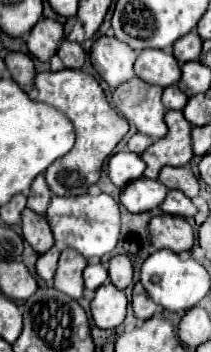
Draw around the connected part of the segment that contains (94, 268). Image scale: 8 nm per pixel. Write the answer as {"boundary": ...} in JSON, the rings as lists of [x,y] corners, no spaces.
{"boundary":[[[100,263],[88,265],[88,267],[84,269],[84,285],[86,285],[86,289],[90,289],[90,291],[96,291],[106,279],[108,279],[108,271],[106,271],[106,267],[100,265]]]}

